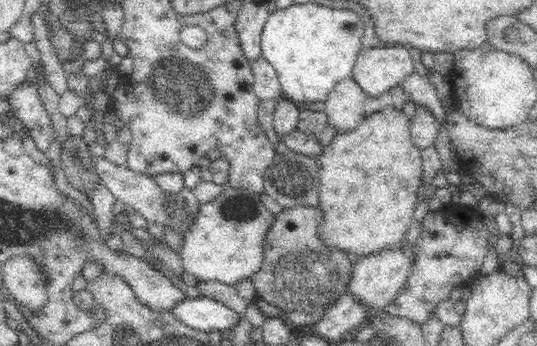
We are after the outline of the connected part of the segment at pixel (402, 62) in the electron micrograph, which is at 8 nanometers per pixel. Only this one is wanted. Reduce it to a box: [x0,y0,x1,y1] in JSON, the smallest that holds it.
[353,45,415,97]

